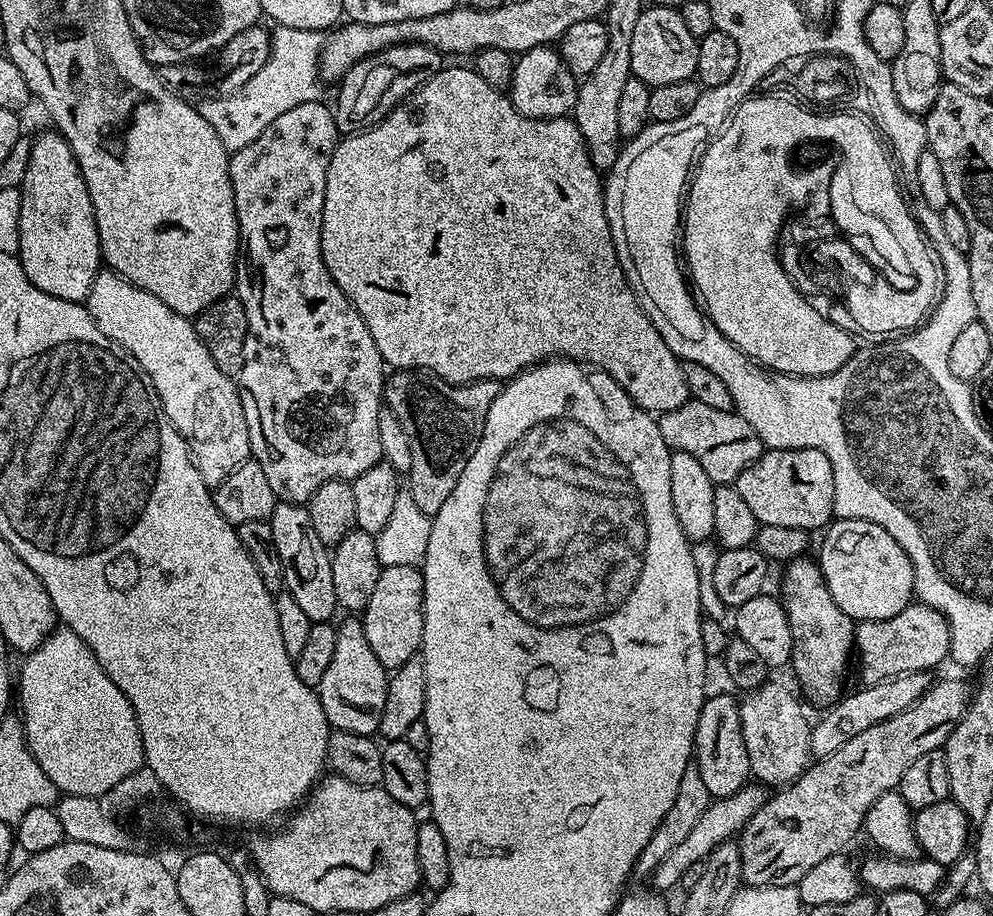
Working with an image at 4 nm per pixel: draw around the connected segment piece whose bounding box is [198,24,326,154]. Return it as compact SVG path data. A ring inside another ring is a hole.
M285 24L273 27L270 32L272 45L270 58L266 58L266 66L250 78L238 91L229 96L216 96L199 101L198 107L202 118L210 122L214 134L222 141L228 153L242 150L242 146L250 146L274 118L286 114L286 110L294 110L294 106L302 106L302 102L320 100L320 51L326 39L323 31L314 28L291 28Z

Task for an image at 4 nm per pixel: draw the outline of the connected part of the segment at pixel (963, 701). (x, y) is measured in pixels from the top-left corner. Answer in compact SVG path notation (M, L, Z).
M937 679L928 687L926 694L914 702L914 706L902 710L902 714L894 714L878 722L878 726L870 726L870 730L862 730L862 734L854 734L846 746L834 750L834 754L819 757L808 765L807 771L799 779L773 791L738 837L743 883L753 888L762 888L766 884L797 885L802 874L806 874L806 870L811 870L817 862L841 855L844 847L855 838L856 832L858 836L861 831L868 808L874 806L882 794L899 789L902 774L906 774L906 770L910 770L910 766L917 758L922 758L922 754L943 749L944 743L964 717L969 699L970 688L962 681Z

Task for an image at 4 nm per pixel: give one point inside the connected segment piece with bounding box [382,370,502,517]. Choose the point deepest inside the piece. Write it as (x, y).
(443, 421)

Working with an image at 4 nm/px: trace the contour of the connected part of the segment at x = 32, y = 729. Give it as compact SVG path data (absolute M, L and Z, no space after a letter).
M60 626L42 641L32 652L23 657L20 664L20 680L15 681L14 692L20 696L18 715L24 721L24 737L30 754L34 754L43 773L54 782L60 794L69 796L101 796L106 790L114 790L122 778L145 767L142 734L138 730L138 718L132 704L110 682L110 674L98 666L98 658L74 634L74 630Z

